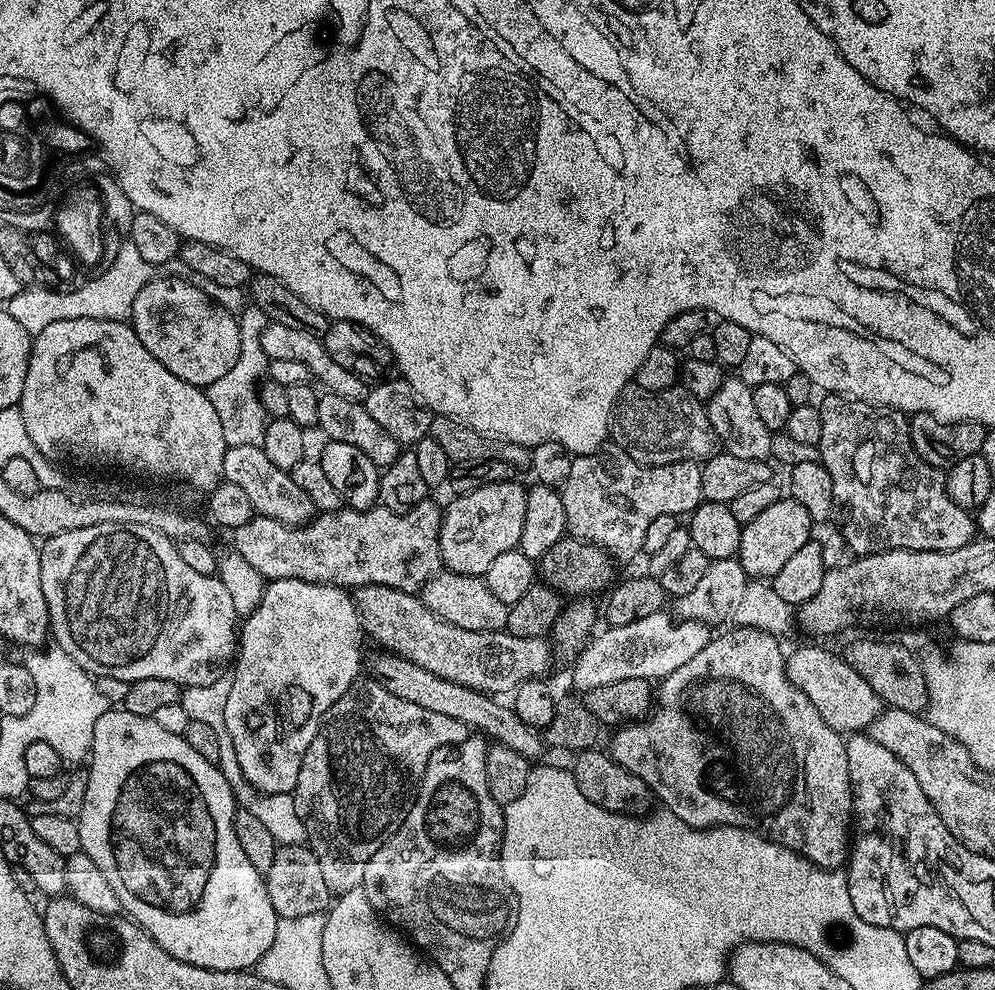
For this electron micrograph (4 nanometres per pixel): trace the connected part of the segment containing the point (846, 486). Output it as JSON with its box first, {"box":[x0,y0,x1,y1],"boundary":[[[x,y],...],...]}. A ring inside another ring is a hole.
{"box":[818,394,977,557],"boundary":[[[835,394],[823,398],[825,400],[818,404],[822,418],[822,438],[818,445],[820,463],[830,470],[838,520],[840,516],[844,523],[844,540],[852,554],[862,557],[895,548],[953,552],[977,539],[973,513],[950,498],[945,473],[930,466],[930,462],[923,460],[914,450],[908,433],[909,417],[905,413]]]}

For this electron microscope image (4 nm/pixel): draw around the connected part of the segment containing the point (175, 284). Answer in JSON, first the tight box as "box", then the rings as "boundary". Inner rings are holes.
{"box":[130,275,241,389],"boundary":[[[157,275],[146,282],[146,286],[142,286],[142,290],[138,290],[138,296],[134,298],[130,323],[142,346],[146,346],[146,350],[150,350],[150,354],[154,354],[154,358],[158,358],[158,362],[162,362],[162,366],[170,370],[170,374],[190,382],[196,388],[207,389],[208,385],[218,382],[222,374],[241,363],[240,324],[229,309],[216,303],[205,289],[203,292],[199,283],[188,280],[183,280],[180,276]]]}

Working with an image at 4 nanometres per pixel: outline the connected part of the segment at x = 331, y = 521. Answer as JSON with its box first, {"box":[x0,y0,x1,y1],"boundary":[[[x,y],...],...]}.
{"box":[231,498,441,593],"boundary":[[[429,498],[418,502],[409,512],[392,512],[383,506],[359,509],[341,507],[338,512],[319,513],[311,522],[302,525],[283,524],[274,518],[256,514],[246,526],[231,529],[231,547],[258,574],[262,574],[265,581],[301,580],[315,584],[335,584],[338,588],[355,590],[362,586],[381,584],[390,586],[394,590],[419,593],[424,583],[441,571],[440,558],[440,517],[441,505],[436,505],[435,499]]]}

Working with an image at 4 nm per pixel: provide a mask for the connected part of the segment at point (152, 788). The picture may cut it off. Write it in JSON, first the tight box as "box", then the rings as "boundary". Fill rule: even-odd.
{"box":[78,714,278,972],"boundary":[[[106,714],[98,718],[98,722],[94,722],[94,742],[90,753],[90,763],[86,768],[88,773],[86,802],[78,817],[81,849],[110,881],[114,894],[118,894],[121,909],[148,933],[151,940],[158,942],[158,946],[162,946],[166,954],[187,964],[202,966],[206,970],[243,972],[255,969],[266,954],[266,950],[270,950],[270,942],[274,942],[274,930],[278,917],[274,906],[270,906],[270,894],[265,877],[246,858],[245,851],[238,844],[238,837],[234,832],[234,818],[238,805],[230,790],[230,782],[226,782],[226,778],[220,773],[217,765],[202,758],[202,754],[198,754],[198,750],[194,750],[194,746],[190,746],[190,742],[186,742],[183,736],[170,734],[170,730],[160,729],[153,717],[112,715]]]}

